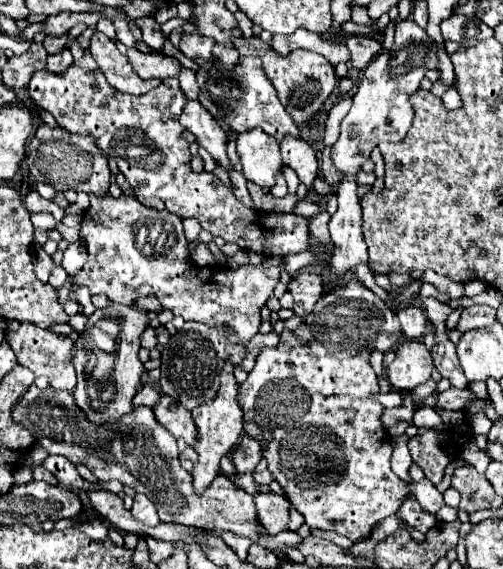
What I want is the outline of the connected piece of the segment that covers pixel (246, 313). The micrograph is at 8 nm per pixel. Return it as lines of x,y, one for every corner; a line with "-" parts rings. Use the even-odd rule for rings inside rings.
90,194
90,206
82,218
80,236
88,248
88,262
86,266
72,276
74,284
84,284
90,288
92,294
108,294
110,300
120,304
134,304
138,296
150,296
154,294
162,308
168,308
174,312
174,316
182,316
184,320
202,322
206,326
226,326
232,332
228,334
228,340
232,344
246,344
260,328
260,310
266,306
268,298
272,296
272,290
276,288
280,280
280,268
268,266
268,264
246,264
238,270
224,268
224,280
212,280
216,274
198,274
200,268
190,264
188,254
188,240
184,236
182,218
152,210
144,204
140,204
134,196
120,196
112,198
110,194
98,198

